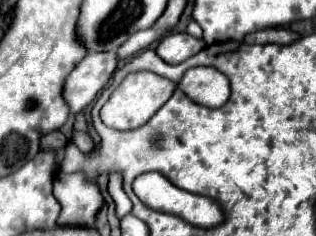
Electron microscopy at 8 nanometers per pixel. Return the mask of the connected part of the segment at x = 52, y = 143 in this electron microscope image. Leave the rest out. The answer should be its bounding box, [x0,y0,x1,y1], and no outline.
[41,133,67,149]

